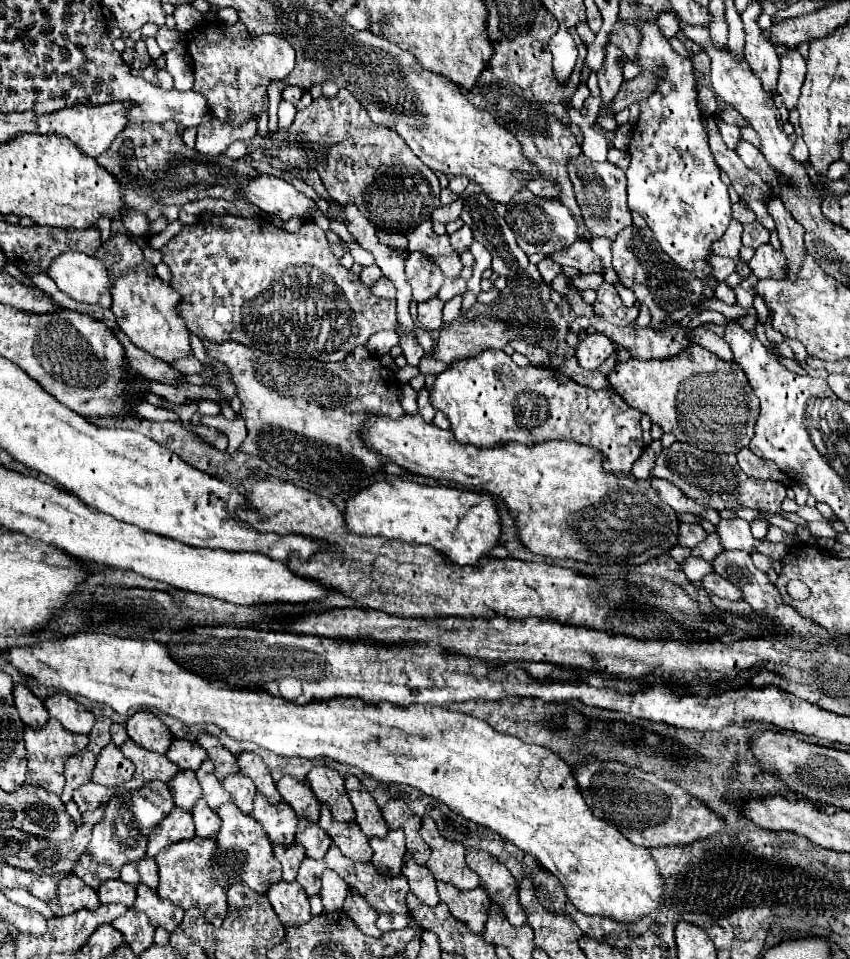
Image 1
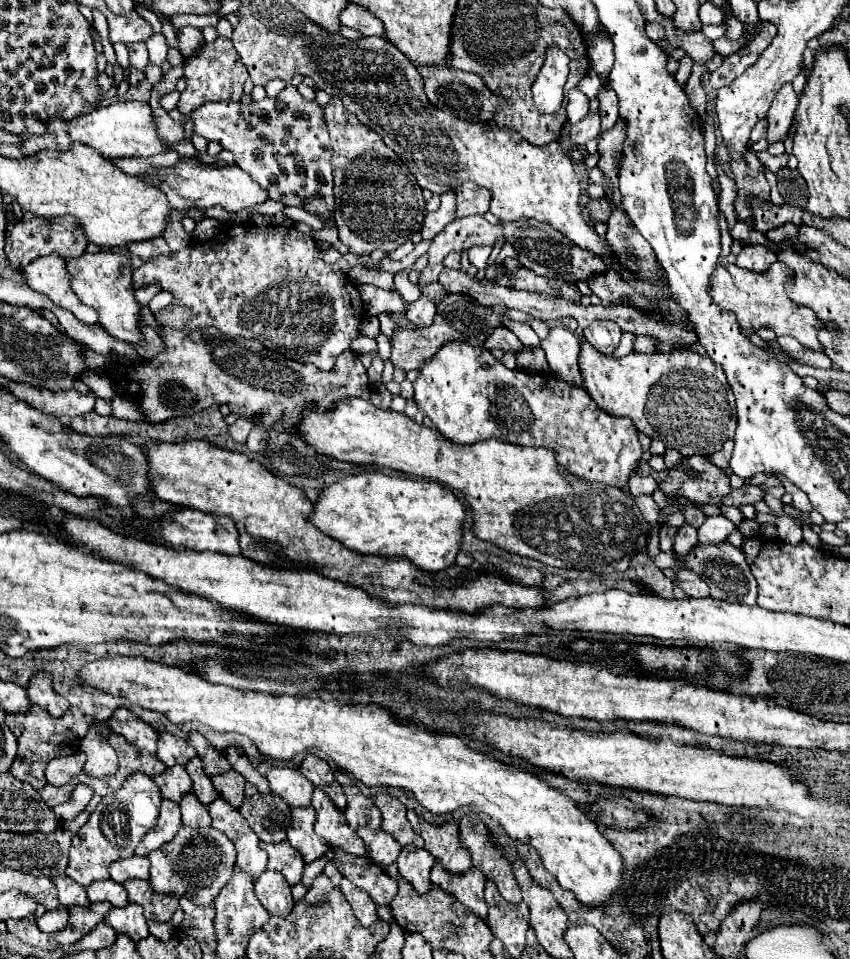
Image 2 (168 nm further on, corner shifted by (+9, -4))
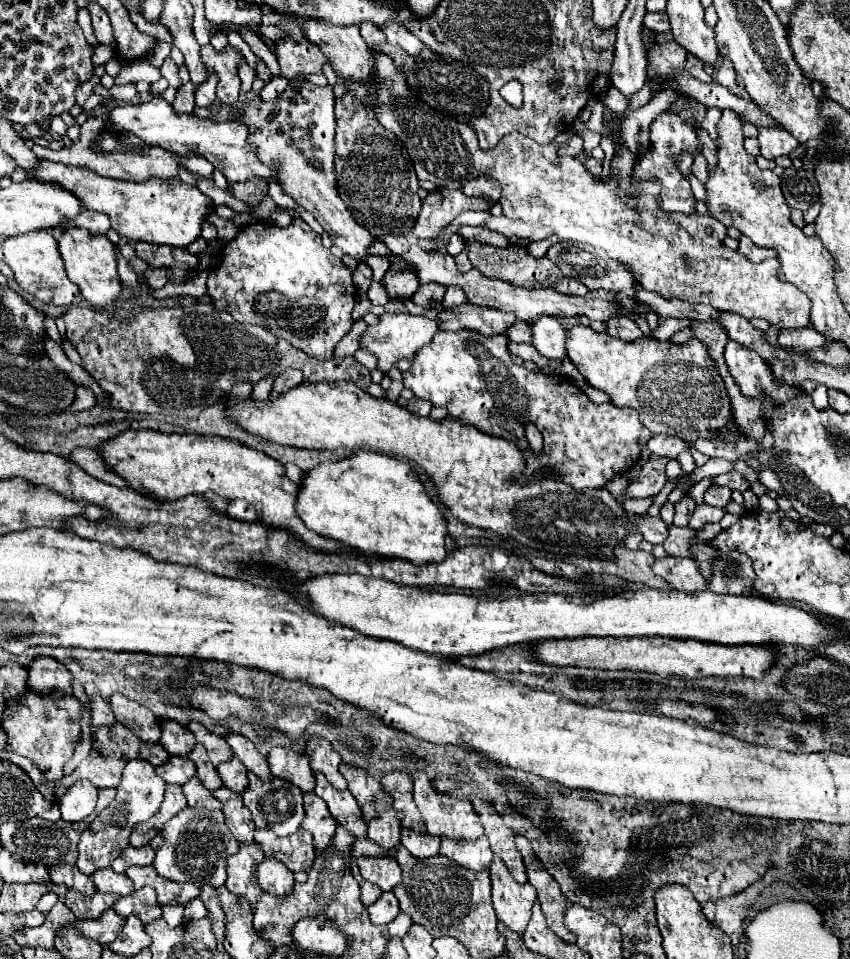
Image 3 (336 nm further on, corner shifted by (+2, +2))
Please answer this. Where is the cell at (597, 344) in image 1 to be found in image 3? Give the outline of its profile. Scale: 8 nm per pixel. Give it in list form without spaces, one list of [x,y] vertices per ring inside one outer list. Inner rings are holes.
[[[542,316],[532,322],[532,346],[546,358],[566,358],[566,330],[552,316]]]

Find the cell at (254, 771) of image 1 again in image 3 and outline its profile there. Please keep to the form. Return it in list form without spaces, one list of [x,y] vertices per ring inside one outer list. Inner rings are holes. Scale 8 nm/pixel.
[[[226,734],[226,742],[230,744],[230,748],[234,750],[234,754],[240,758],[240,762],[252,770],[256,776],[260,778],[268,778],[270,776],[270,770],[268,770],[268,764],[266,764],[266,758],[256,750],[256,746],[242,734]]]

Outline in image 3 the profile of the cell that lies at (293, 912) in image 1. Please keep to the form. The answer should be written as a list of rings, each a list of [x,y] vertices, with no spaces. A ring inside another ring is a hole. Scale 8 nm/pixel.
[[[264,858],[256,870],[258,884],[264,892],[274,896],[288,896],[292,894],[294,886],[294,872],[288,870],[280,860],[276,858]]]

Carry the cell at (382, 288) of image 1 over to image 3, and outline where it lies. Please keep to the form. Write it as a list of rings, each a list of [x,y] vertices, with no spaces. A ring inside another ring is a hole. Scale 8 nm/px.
[[[408,270],[408,272],[388,272],[384,276],[384,284],[386,284],[386,292],[392,300],[398,302],[398,298],[410,298],[416,288],[420,286],[416,270]]]

